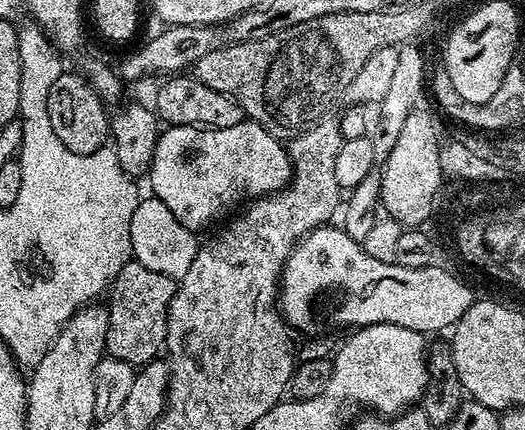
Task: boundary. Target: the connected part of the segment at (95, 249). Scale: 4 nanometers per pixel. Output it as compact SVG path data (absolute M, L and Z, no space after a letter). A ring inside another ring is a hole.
M29 24L30 26L17 27L18 31L18 47L20 48L20 104L18 105L18 118L22 124L22 149L20 151L20 161L22 163L22 183L20 184L20 196L18 197L18 206L24 208L26 206L26 214L30 217L30 222L38 230L46 230L46 238L44 244L48 248L48 260L50 267L48 268L48 308L44 315L44 326L50 330L46 330L42 334L43 343L49 344L54 341L55 332L62 329L63 324L71 318L77 310L82 307L91 305L95 300L107 293L108 287L113 283L114 277L120 272L120 268L124 268L126 262L131 261L133 255L132 240L129 234L129 222L132 220L132 214L137 208L140 201L140 193L134 187L135 179L127 174L126 169L120 164L120 160L116 156L113 148L103 148L95 154L77 154L68 148L64 148L64 144L60 144L60 136L56 136L56 131L52 129L52 120L48 116L48 92L52 92L52 83L64 73L63 55L54 46L54 43L47 38L42 27L37 24Z

